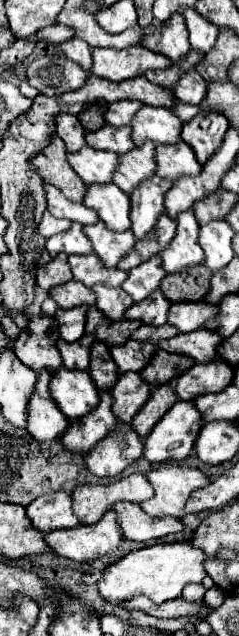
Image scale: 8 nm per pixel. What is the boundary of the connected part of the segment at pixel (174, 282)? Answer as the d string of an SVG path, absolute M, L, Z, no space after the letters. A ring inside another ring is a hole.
M203 264L199 268L191 268L191 272L181 274L167 274L161 284L163 296L173 302L201 302L209 292L211 284L211 270Z

